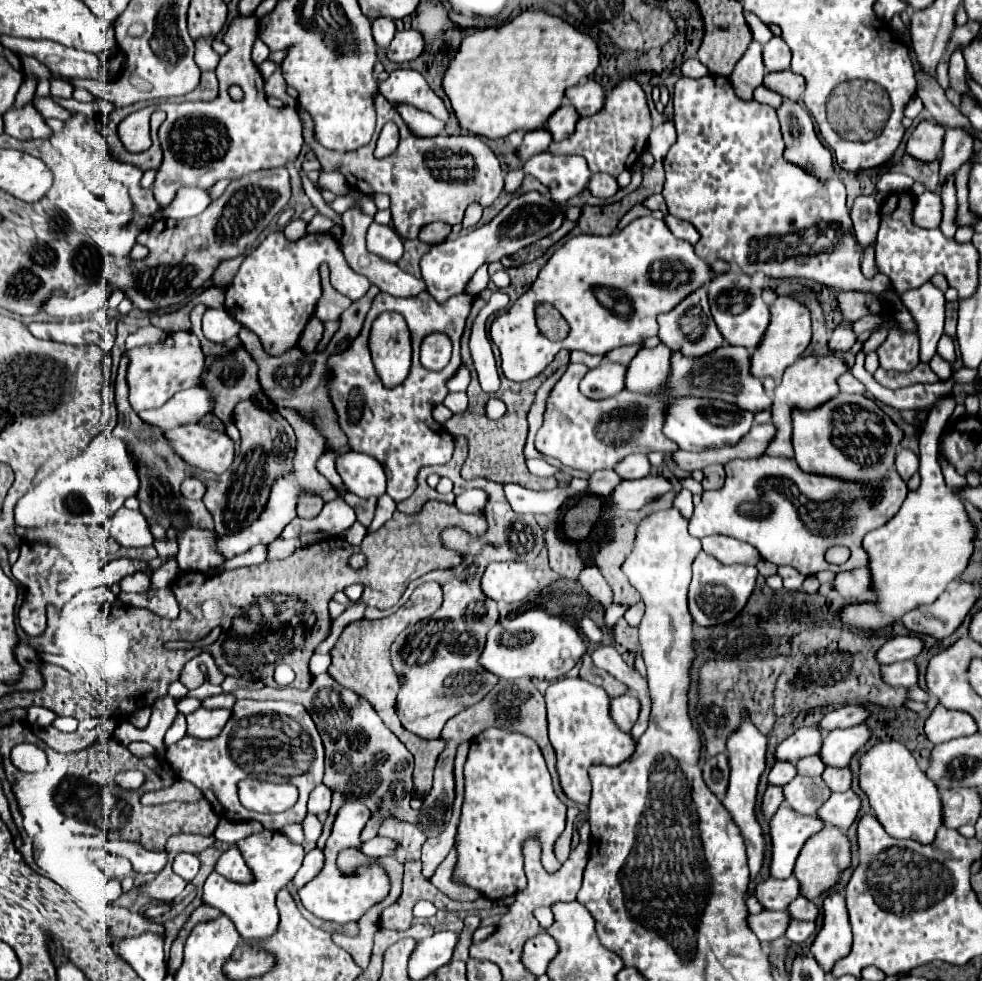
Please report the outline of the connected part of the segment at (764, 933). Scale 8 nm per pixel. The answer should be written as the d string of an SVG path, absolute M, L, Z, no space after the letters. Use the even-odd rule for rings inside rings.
M763 910L759 914L749 916L749 926L761 942L773 942L773 940L781 938L785 934L789 922L791 922L789 912Z

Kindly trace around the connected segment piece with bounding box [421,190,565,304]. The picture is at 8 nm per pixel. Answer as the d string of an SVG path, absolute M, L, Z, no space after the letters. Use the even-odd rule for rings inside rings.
M537 190L513 198L489 224L485 224L465 236L459 236L455 240L435 244L431 248L431 252L427 252L423 256L421 272L423 272L423 280L427 284L427 292L439 304L443 304L451 296L463 292L465 284L471 280L471 276L475 274L475 270L481 264L485 264L485 262L491 264L491 262L499 260L501 256L513 254L545 236L553 234L563 224L563 220L565 220L565 208L561 208L559 204L555 204L551 198L543 196Z

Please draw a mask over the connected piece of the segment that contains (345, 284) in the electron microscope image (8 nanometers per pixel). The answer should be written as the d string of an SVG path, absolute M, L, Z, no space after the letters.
M281 230L271 232L257 248L251 250L251 254L243 260L239 272L233 276L233 281L227 288L225 294L225 309L233 320L237 320L239 324L243 324L243 328L249 328L251 332L255 332L259 336L259 340L263 342L265 350L269 350L269 354L281 354L285 350L289 350L289 346L293 346L293 342L299 340L299 334L303 332L305 324L311 320L311 316L315 314L315 304L321 298L321 278L319 278L319 264L326 263L330 270L331 283L336 284L336 290L341 294L345 294L351 300L359 300L367 294L369 290L369 280L357 272L351 270L351 266L347 264L341 246L337 242L335 236L331 236L329 232L321 232L321 234L305 234L303 238L291 242L285 238L285 234Z

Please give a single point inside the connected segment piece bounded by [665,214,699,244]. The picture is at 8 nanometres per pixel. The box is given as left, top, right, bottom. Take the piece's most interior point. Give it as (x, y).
(681, 229)

